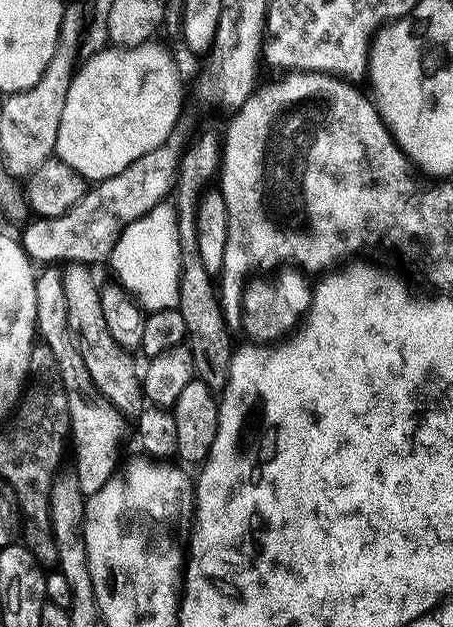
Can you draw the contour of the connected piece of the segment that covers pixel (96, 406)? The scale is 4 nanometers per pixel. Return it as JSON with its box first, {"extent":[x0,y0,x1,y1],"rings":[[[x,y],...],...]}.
{"extent":[35,265,127,497],"rings":[[[49,265],[37,276],[35,285],[37,333],[40,342],[49,346],[51,353],[55,353],[55,365],[59,365],[59,377],[69,402],[71,445],[77,449],[75,474],[81,491],[88,497],[99,493],[99,489],[103,489],[103,485],[118,470],[119,460],[122,458],[121,442],[125,439],[127,415],[101,392],[91,379],[91,373],[87,371],[81,350],[77,348],[77,341],[69,329],[67,297],[63,294],[61,272],[60,266]]]}

